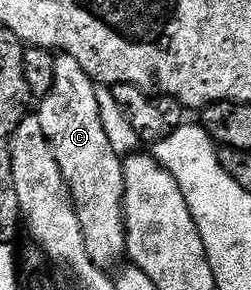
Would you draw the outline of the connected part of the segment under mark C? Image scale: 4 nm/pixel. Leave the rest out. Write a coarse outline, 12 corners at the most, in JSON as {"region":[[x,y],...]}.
{"region":[[58,53],[40,99],[91,260],[126,257],[123,158],[97,86]]}

